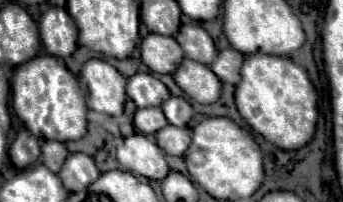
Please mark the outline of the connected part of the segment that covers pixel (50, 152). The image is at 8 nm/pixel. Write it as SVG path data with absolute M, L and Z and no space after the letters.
M44 140L42 144L42 162L46 168L50 168L52 172L58 172L64 164L68 156L68 150L64 144L56 142L56 140Z

